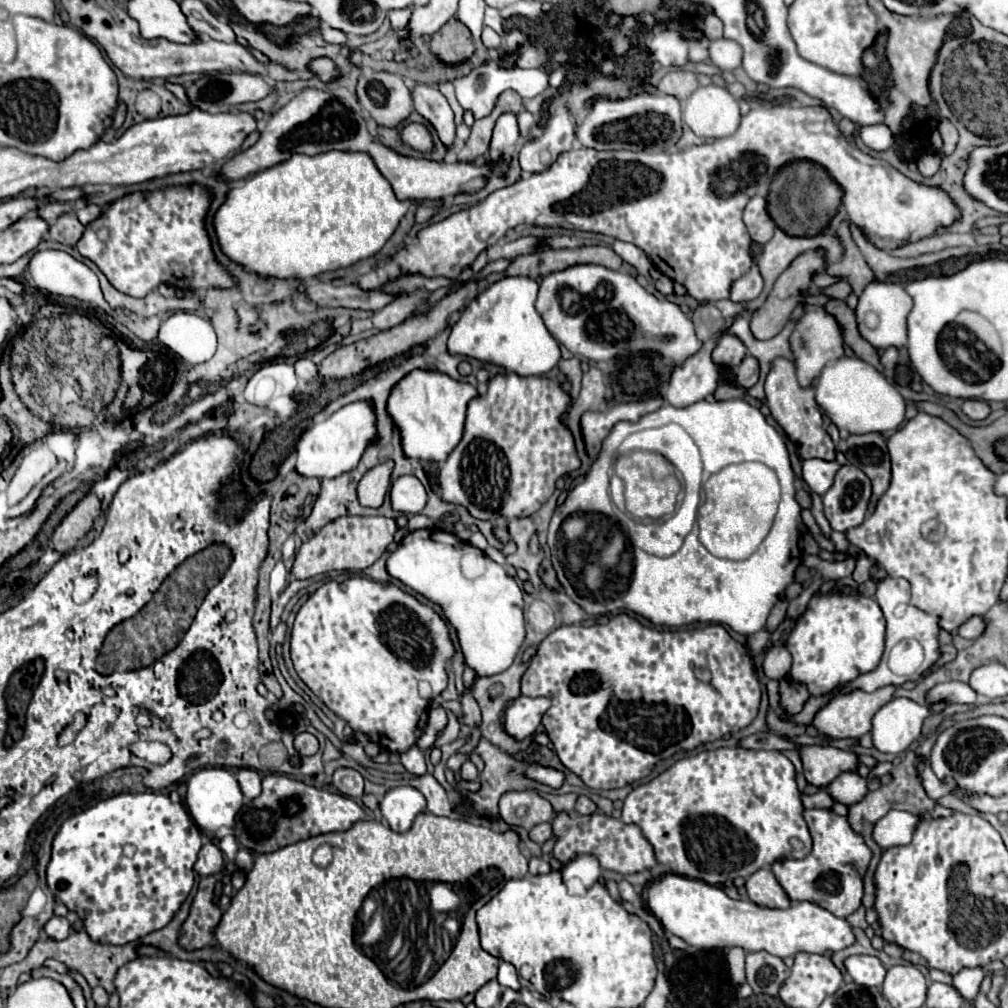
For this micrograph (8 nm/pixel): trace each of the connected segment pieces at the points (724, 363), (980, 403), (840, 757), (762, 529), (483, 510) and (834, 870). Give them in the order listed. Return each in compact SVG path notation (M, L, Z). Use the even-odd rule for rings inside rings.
M732 334L722 336L720 342L716 344L716 348L712 350L712 360L720 368L728 368L730 370L732 366L740 366L744 358L746 358L746 348Z
M964 400L962 412L972 420L984 420L990 414L990 406L984 400Z
M804 746L800 750L808 784L826 788L840 772L856 770L858 756L834 746Z
M742 462L724 468L706 482L706 502L698 510L700 542L718 558L744 560L768 534L780 498L776 474L760 462Z
M514 372L492 376L488 380L486 394L470 400L466 416L468 430L438 472L442 500L446 500L448 504L464 506L470 516L486 522L494 522L500 518L526 518L536 514L542 504L546 504L548 498L554 494L556 480L578 470L582 464L576 452L574 436L568 424L562 420L562 416L570 410L570 404L572 396L562 390L558 380L542 376L522 378Z
M804 810L804 820L812 836L812 852L802 860L778 860L772 864L772 872L780 886L792 900L810 900L836 916L848 916L858 910L862 904L862 878L870 864L870 848L864 844L844 816L834 814L832 810Z

